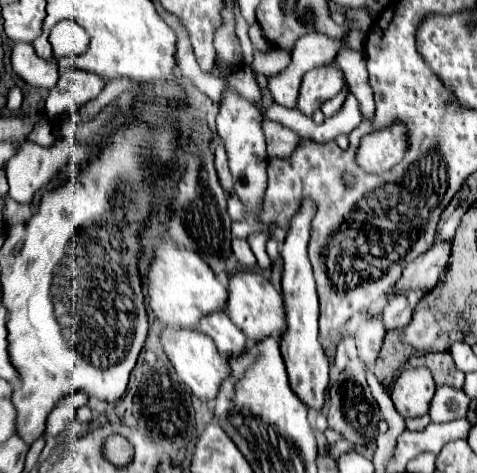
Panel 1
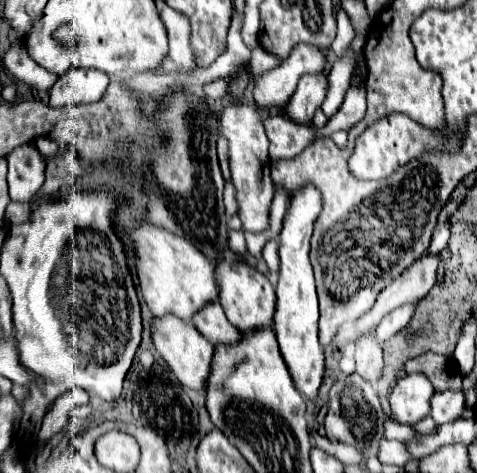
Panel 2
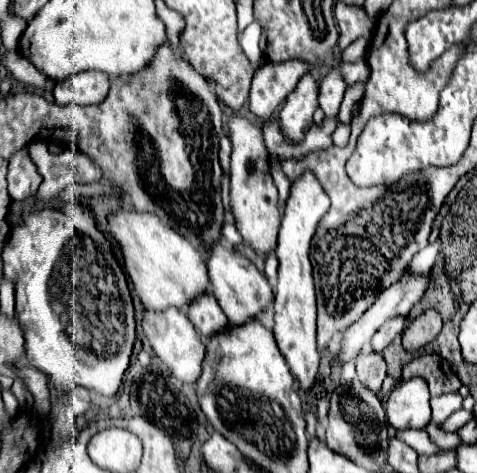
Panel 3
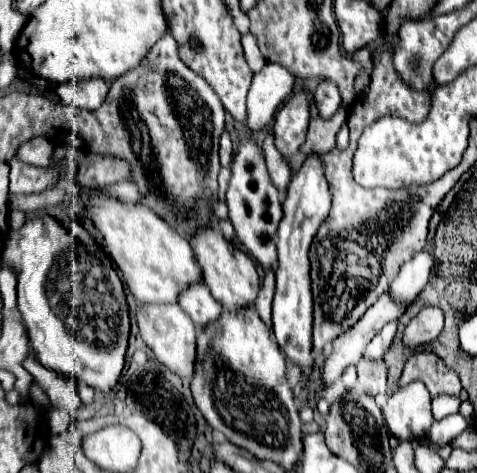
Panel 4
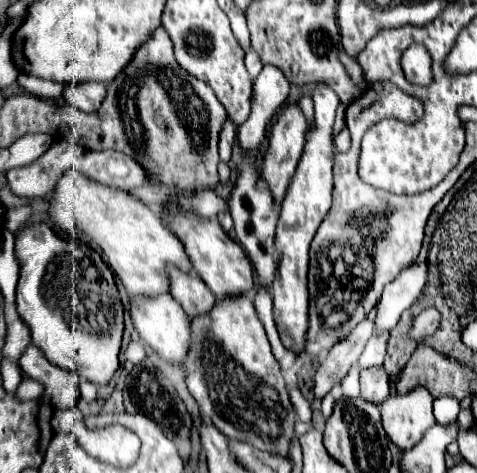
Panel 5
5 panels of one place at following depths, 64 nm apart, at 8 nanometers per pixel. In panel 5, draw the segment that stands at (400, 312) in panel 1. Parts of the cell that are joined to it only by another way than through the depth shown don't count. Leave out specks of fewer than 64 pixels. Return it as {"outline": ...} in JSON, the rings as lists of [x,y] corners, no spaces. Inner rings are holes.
{"outline":[[[388,334],[372,338],[366,344],[366,348],[360,354],[360,358],[358,358],[358,368],[364,370],[364,368],[372,368],[372,366],[382,366],[384,352],[386,352],[386,342],[388,342]]]}

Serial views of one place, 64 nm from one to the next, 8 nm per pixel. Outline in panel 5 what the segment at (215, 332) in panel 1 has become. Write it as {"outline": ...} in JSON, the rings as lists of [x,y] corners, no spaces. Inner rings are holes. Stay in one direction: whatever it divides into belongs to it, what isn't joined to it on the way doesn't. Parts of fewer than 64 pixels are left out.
{"outline":[[[168,268],[170,294],[188,316],[198,316],[210,312],[216,298],[204,284],[204,280],[196,274],[184,274],[178,268]]]}

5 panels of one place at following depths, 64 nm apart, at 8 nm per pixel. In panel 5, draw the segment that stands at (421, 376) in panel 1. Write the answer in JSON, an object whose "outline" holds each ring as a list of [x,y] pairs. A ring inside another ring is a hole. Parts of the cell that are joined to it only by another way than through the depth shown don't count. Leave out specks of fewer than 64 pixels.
{"outline":[[[416,388],[408,394],[394,394],[380,406],[384,432],[398,450],[414,448],[424,438],[424,432],[436,424],[432,400],[426,388]]]}

